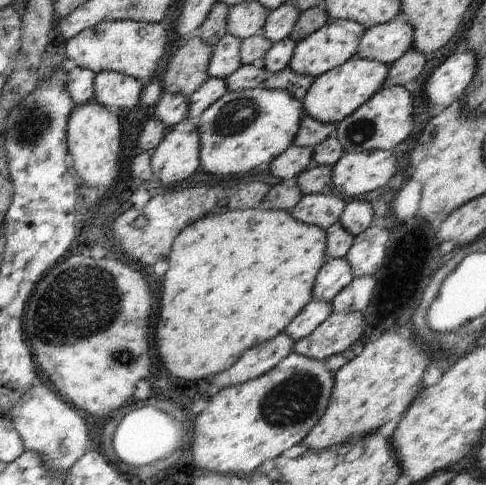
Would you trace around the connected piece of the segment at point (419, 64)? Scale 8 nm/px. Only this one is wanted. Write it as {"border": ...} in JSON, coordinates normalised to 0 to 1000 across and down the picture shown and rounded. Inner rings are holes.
{"border":[[[850,97],[842,99],[817,126],[800,134],[796,159],[786,167],[782,184],[831,177],[837,167],[850,167],[870,146],[874,126],[877,113]]]}

